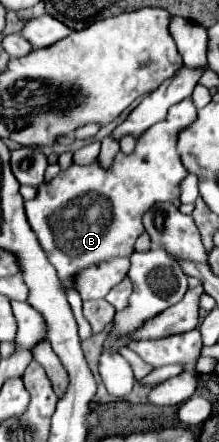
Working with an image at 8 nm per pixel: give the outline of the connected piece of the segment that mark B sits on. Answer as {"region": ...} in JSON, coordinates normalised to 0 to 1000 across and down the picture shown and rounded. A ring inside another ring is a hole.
{"region":[[[858,219],[804,233],[749,274],[658,296],[594,351],[539,342],[493,382],[457,373],[457,360],[429,360],[411,373],[329,369],[237,410],[183,414],[164,446],[110,459],[128,505],[301,649],[311,686],[365,740],[365,767],[411,762],[420,744],[374,713],[374,676],[338,649],[338,622],[384,613],[384,604],[466,595],[475,586],[594,581],[621,541],[658,527],[658,477],[712,459],[804,455],[822,446],[822,414],[849,405],[858,382],[822,369],[804,314],[831,292],[858,292],[858,283],[895,274],[895,265],[895,242]]]}

